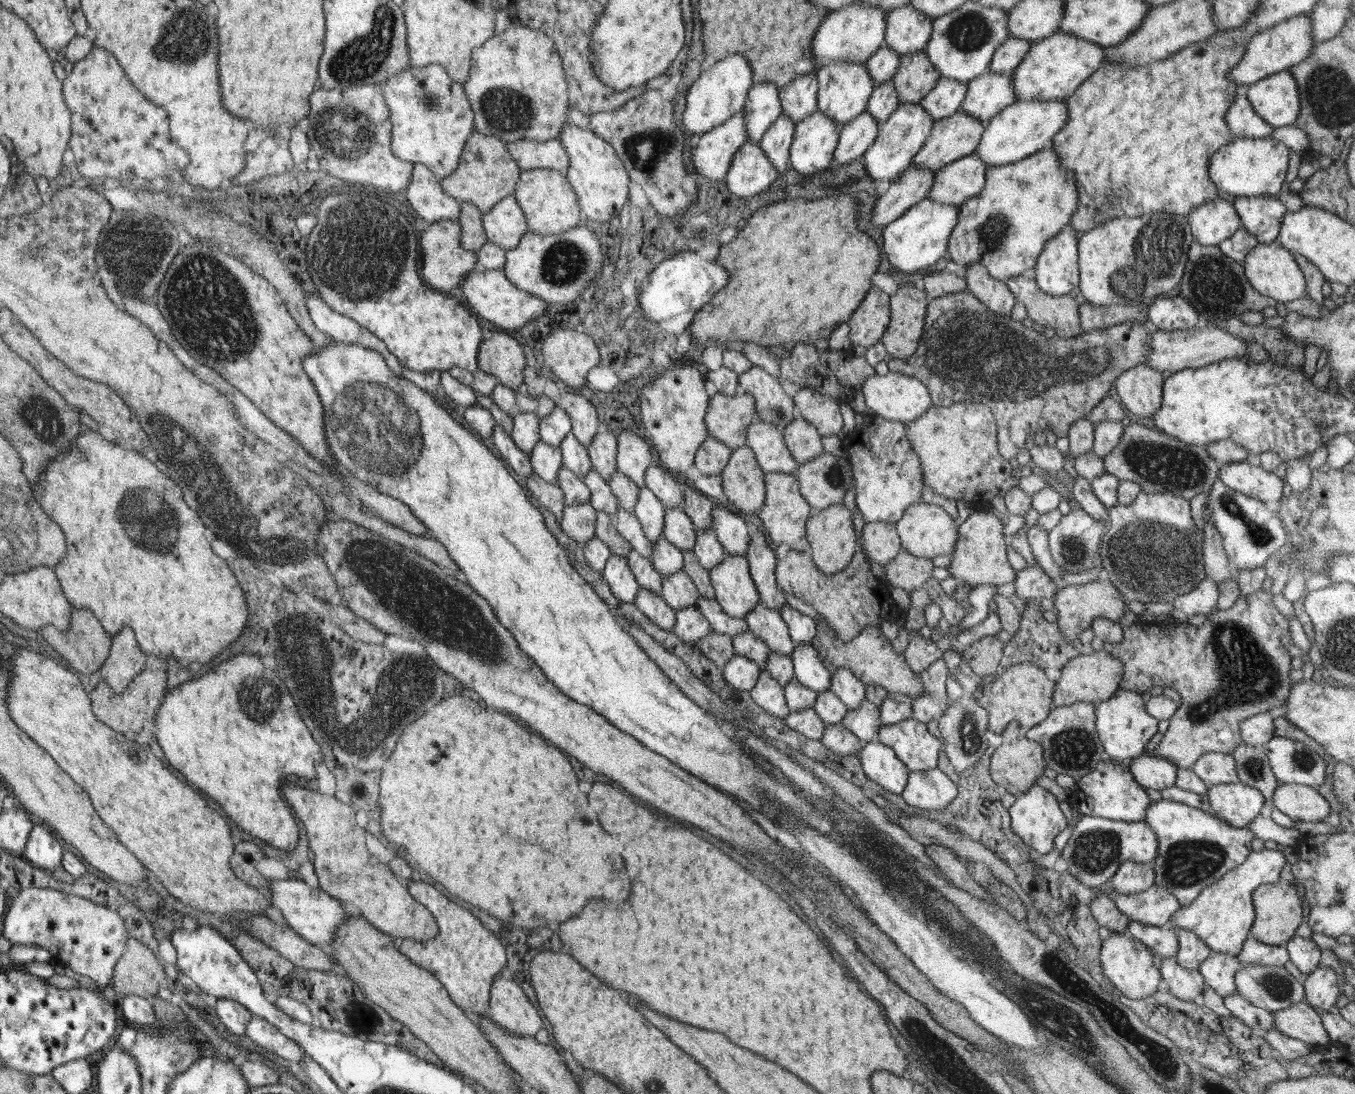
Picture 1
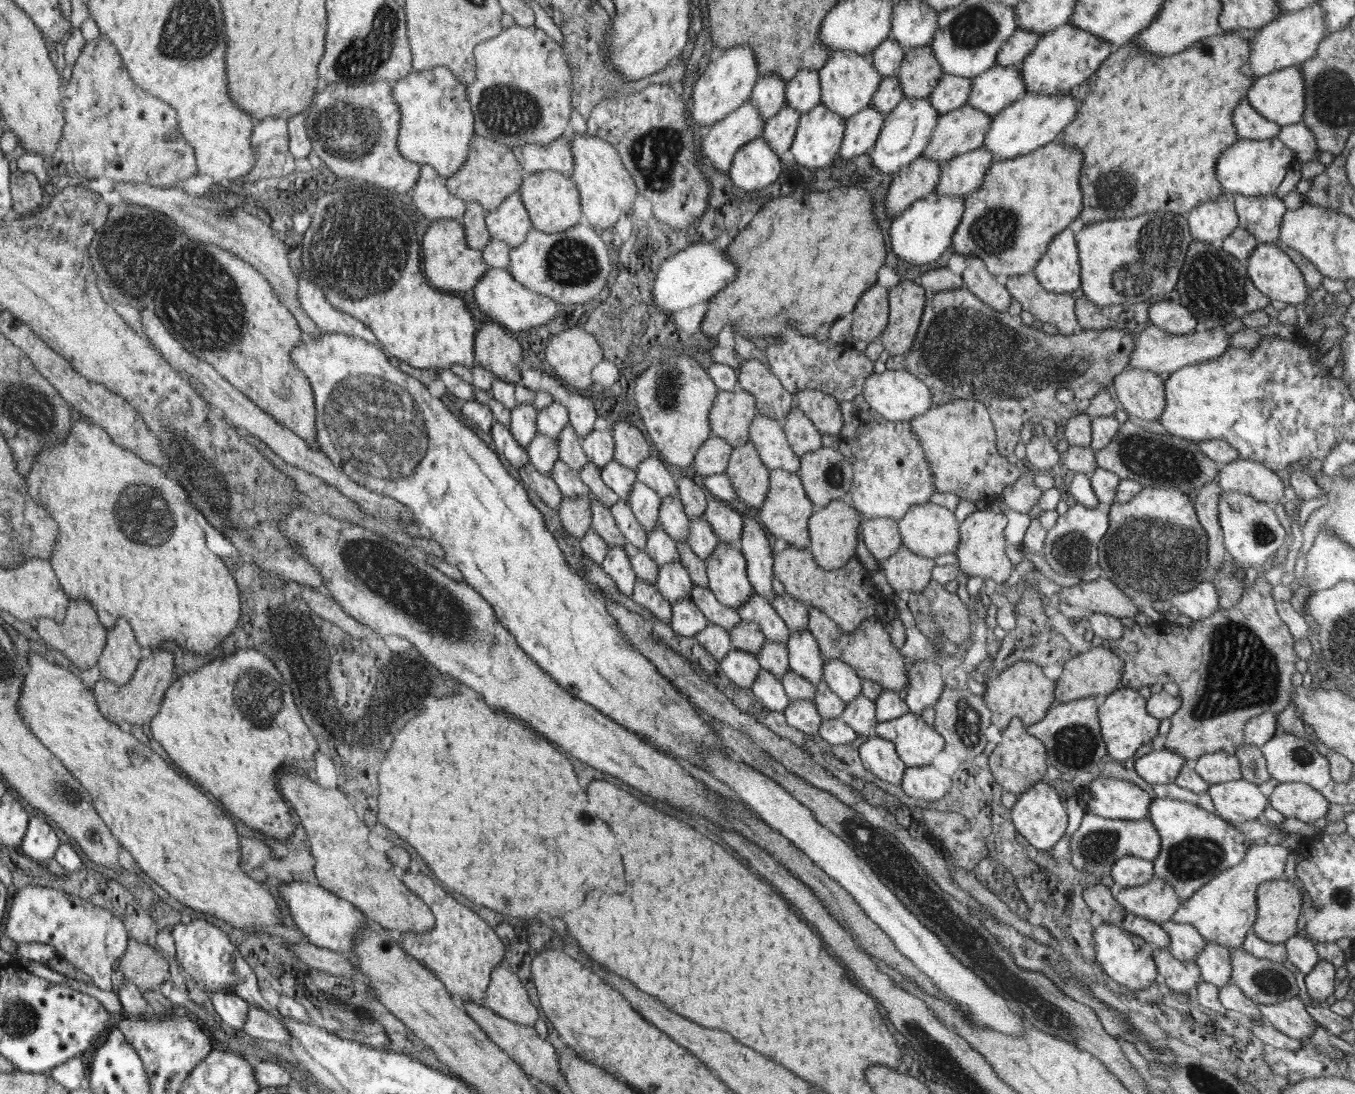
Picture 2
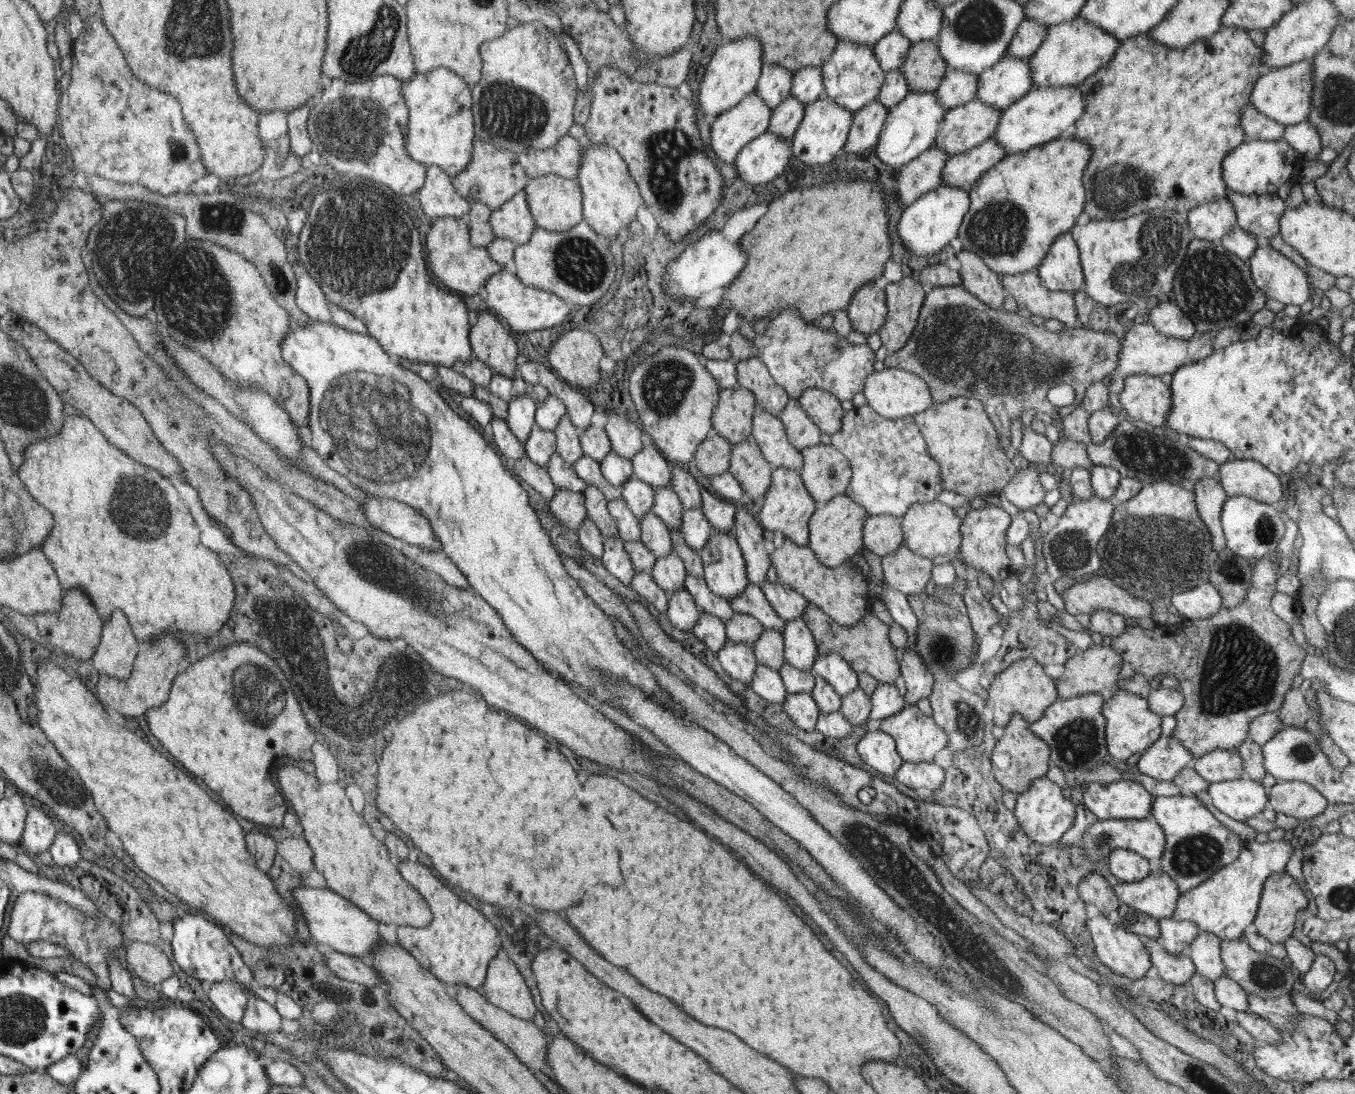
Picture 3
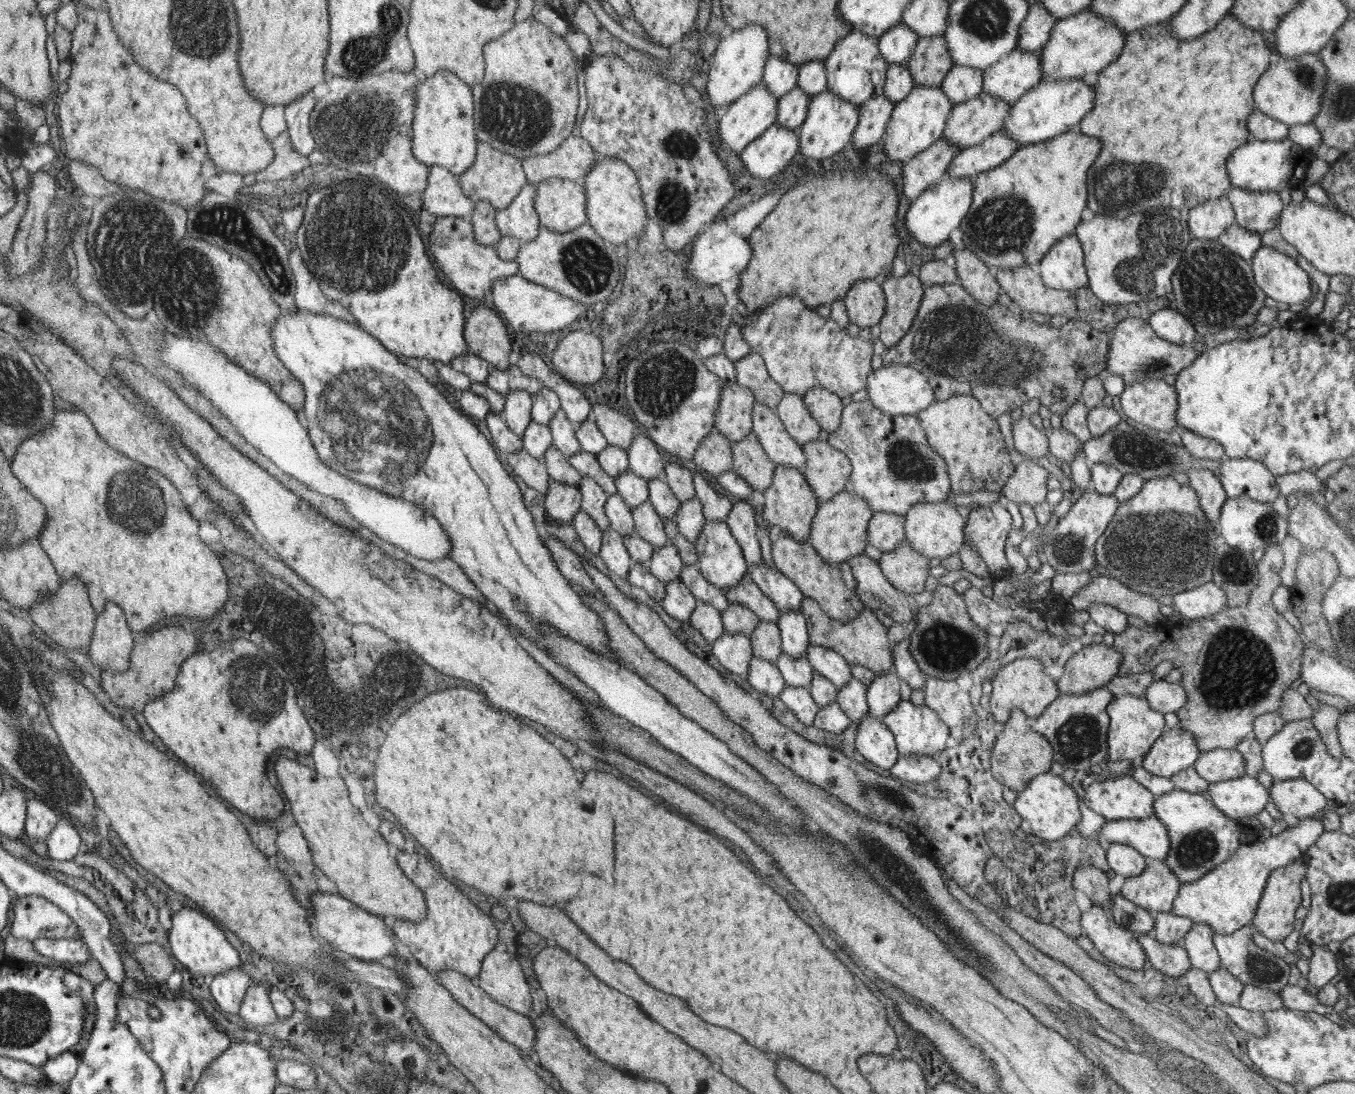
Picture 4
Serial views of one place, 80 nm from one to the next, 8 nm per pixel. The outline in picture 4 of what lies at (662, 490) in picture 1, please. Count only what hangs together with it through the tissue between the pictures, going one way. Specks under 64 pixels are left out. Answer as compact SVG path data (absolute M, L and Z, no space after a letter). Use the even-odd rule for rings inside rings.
M634 435L632 444L627 448L629 469L647 481L660 479L665 481L664 462L656 443L649 436Z

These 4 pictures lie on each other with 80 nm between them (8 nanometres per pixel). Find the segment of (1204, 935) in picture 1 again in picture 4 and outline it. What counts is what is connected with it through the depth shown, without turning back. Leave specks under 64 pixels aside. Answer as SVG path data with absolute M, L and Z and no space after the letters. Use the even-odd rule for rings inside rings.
M1307 817L1278 835L1240 845L1231 857L1197 881L1182 883L1171 911L1178 916L1191 918L1194 923L1208 925L1214 933L1234 933L1241 926L1252 922L1270 873L1286 866L1293 859L1303 857L1307 848L1325 831L1322 823L1314 817Z

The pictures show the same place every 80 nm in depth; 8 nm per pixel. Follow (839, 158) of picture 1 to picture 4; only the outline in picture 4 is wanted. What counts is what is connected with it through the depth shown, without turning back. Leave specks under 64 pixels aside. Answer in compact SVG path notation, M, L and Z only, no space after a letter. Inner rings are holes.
M884 95L876 96L858 106L858 123L852 138L855 148L864 149L881 143L894 106Z

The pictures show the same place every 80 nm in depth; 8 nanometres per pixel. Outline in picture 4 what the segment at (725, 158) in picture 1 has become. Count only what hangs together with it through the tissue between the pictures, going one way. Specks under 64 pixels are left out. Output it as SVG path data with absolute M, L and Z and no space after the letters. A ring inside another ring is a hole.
M759 83L754 86L739 101L734 101L731 105L726 106L726 109L716 118L716 128L720 135L720 142L726 148L741 153L752 141L776 123L777 104L778 101L768 92L768 88L764 84Z

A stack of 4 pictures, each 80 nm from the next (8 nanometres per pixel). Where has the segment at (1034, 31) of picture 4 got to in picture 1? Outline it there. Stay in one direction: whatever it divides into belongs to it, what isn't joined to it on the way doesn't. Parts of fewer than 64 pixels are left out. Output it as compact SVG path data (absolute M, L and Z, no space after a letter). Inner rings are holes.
M1009 36L994 52L987 73L1014 75L1031 46L1029 40Z

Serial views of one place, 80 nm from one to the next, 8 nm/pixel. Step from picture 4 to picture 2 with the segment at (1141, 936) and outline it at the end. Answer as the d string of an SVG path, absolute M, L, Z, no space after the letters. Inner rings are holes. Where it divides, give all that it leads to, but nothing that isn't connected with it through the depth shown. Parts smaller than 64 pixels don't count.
M1152 947L1157 971L1164 976L1165 984L1176 993L1189 994L1201 979L1199 966L1194 961L1178 960L1168 949Z

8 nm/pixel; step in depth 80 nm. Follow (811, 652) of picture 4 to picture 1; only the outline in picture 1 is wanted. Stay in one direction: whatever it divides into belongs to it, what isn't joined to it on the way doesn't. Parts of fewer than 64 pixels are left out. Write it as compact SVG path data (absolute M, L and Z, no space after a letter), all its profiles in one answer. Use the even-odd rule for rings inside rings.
M846 668L831 672L831 691L847 706L856 710L865 698L865 684Z

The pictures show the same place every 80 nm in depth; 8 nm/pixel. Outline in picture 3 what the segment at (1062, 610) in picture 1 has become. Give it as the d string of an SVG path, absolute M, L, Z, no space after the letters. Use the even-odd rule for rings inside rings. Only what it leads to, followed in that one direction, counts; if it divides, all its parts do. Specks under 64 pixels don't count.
M1099 573L1083 584L1076 583L1061 594L1064 608L1072 616L1088 614L1096 610L1110 610L1114 614L1130 618L1151 618L1152 602L1138 600L1112 579Z

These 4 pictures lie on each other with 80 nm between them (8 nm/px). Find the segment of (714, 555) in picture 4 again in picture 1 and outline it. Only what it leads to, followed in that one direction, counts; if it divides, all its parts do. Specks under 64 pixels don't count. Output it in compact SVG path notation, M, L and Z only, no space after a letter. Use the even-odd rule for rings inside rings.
M725 554L724 560L709 570L709 577L715 600L732 618L744 619L761 603L746 558Z

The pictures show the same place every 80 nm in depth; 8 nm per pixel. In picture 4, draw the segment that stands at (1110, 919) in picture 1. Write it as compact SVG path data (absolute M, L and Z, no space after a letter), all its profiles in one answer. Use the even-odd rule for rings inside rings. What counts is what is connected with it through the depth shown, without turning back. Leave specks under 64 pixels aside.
M1079 866L1073 874L1073 888L1081 890L1090 898L1094 905L1111 904L1109 878L1107 874L1095 866Z

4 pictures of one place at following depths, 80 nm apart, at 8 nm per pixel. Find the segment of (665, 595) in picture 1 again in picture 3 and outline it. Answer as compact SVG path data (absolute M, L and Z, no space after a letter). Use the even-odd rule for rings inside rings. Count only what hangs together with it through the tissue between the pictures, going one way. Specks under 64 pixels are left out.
M672 553L666 558L657 558L656 564L651 569L651 577L667 595L671 595L685 589L686 572L682 560Z

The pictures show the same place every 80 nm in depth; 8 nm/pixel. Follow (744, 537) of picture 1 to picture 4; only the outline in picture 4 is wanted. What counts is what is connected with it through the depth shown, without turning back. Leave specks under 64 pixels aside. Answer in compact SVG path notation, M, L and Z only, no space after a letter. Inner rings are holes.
M693 473L695 496L702 503L706 519L725 521L732 508L732 498L720 494L704 479L703 473Z

